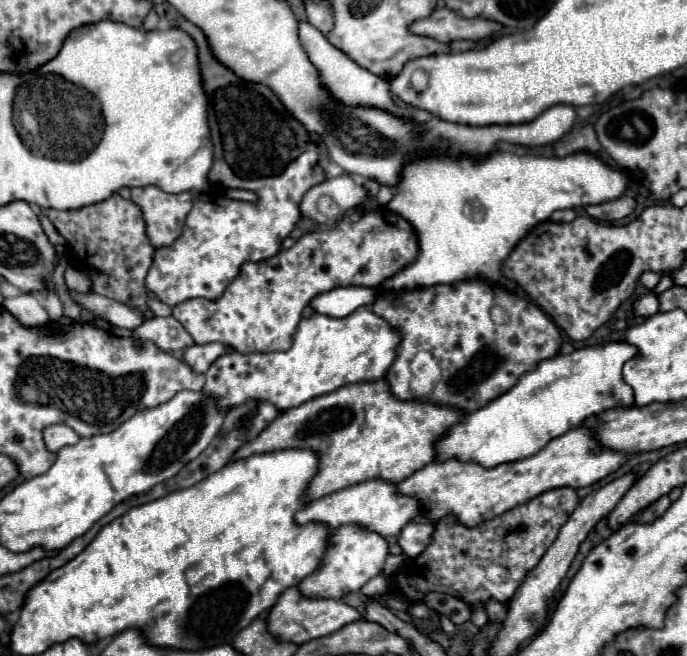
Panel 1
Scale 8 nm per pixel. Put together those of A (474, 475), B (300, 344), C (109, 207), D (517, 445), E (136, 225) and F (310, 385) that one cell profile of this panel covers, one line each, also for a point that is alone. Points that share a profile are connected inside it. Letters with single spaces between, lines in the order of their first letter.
A
B F
C E
D

